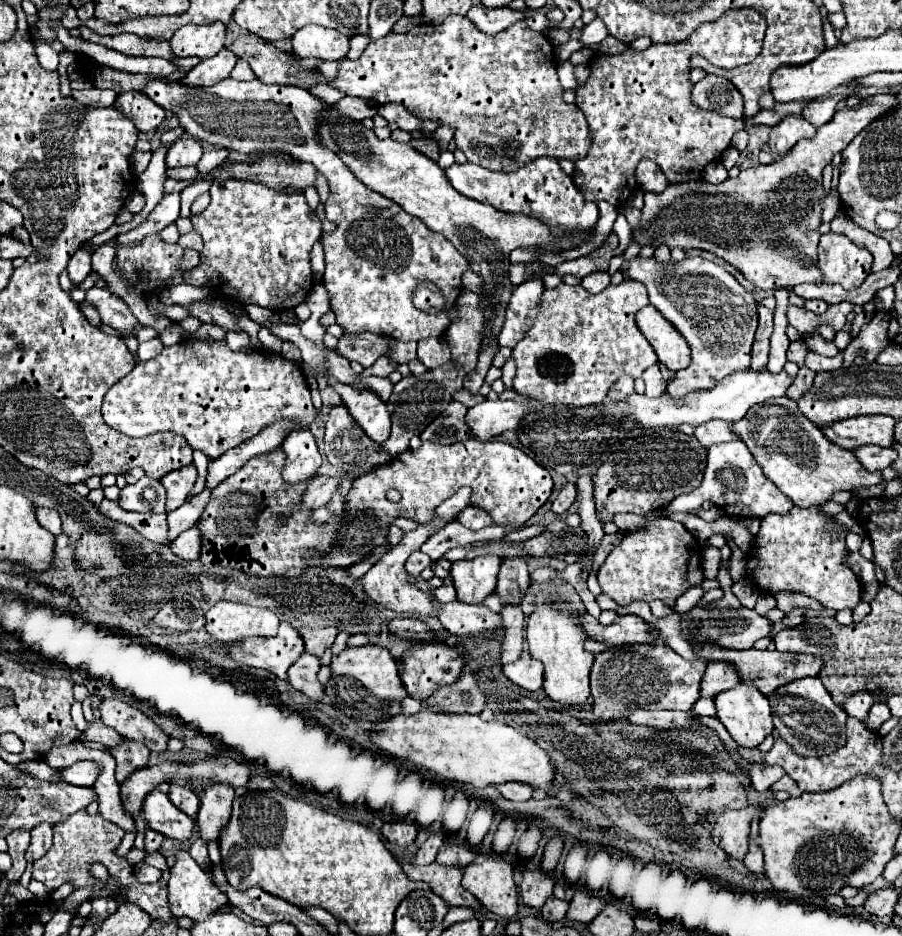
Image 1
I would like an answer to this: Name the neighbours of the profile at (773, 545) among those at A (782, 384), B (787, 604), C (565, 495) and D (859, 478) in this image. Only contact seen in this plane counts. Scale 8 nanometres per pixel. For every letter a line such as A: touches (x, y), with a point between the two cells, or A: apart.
A: apart
B: touches (803, 594)
C: apart
D: touches (805, 507)

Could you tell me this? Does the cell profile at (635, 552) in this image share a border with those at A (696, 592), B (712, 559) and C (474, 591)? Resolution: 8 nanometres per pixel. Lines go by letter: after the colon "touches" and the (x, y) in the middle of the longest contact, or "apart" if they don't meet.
A: touches (690, 588)
B: touches (701, 561)
C: apart

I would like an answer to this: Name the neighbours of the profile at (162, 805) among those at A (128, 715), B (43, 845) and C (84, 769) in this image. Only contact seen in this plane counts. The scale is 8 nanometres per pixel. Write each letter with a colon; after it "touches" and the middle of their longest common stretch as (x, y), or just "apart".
A: apart
B: apart
C: apart

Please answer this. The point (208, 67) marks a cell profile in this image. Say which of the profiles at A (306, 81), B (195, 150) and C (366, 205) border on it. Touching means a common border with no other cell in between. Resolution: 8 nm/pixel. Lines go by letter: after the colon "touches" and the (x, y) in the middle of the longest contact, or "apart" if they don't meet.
A: touches (233, 52)
B: apart
C: touches (202, 86)

